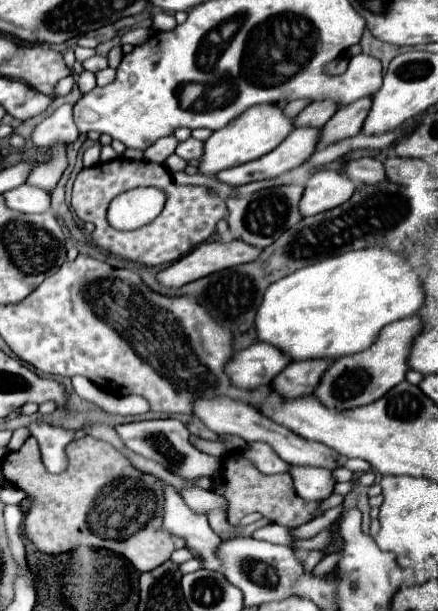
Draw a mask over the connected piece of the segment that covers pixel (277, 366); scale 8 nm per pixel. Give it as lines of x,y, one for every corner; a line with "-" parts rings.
255,343
243,351
237,351
231,363
227,363
225,373
233,381
233,385
241,389
257,389
259,385
267,385
279,375
291,357
281,349
275,349
267,343

